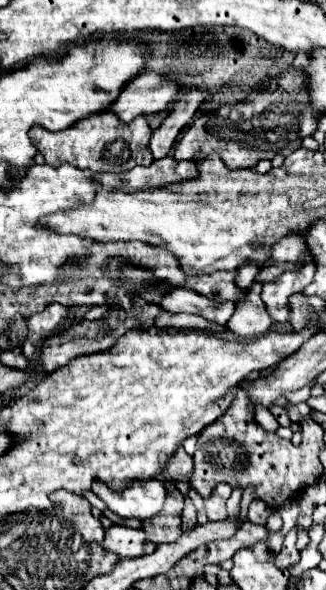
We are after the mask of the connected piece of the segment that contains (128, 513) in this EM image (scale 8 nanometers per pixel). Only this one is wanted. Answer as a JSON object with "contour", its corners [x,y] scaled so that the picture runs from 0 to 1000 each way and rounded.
{"contour":[[[482,810],[439,814],[439,820],[408,820],[377,837],[340,834],[328,827],[298,831],[298,837],[328,854],[328,861],[347,864],[353,871],[377,878],[426,878],[426,881],[482,875],[512,844],[512,831]]]}

